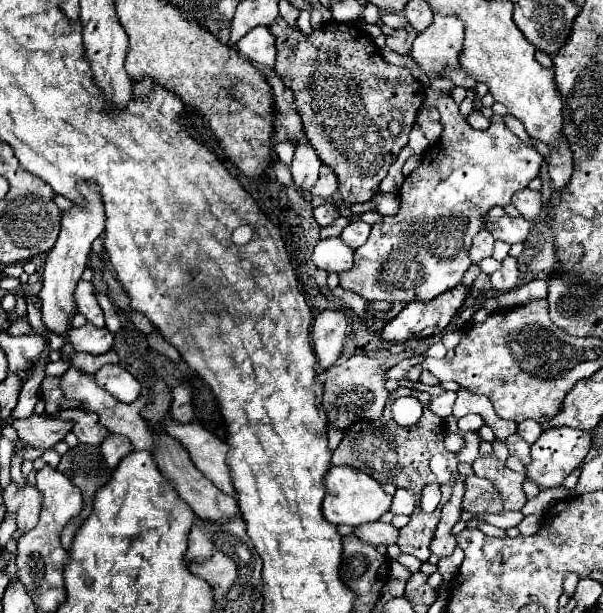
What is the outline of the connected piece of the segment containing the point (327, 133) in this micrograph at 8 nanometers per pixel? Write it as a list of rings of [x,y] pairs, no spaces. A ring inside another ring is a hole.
[[[278,17],[270,25],[270,31],[276,37],[280,57],[284,53],[284,61],[280,63],[280,57],[276,61],[276,71],[284,75],[282,81],[294,91],[294,103],[308,141],[316,147],[322,163],[338,175],[338,191],[344,203],[370,201],[380,191],[380,181],[386,177],[388,167],[408,143],[418,109],[424,103],[422,85],[408,69],[388,65],[384,59],[380,61],[380,51],[374,41],[364,29],[352,23],[342,23],[342,29],[332,23],[332,27],[326,25],[306,37]],[[330,47],[336,55],[326,53]],[[392,119],[402,121],[399,135],[388,131]]]

